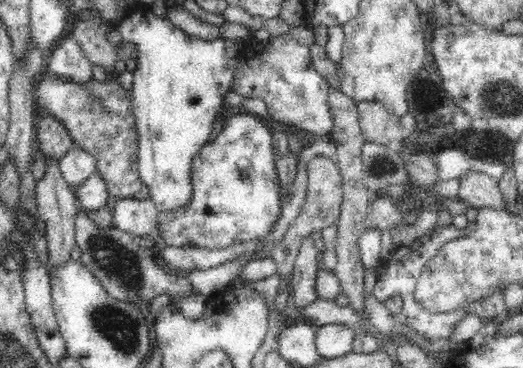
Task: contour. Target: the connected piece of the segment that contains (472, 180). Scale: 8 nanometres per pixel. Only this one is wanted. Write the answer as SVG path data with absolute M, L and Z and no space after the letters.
M470 172L468 175L461 176L457 199L464 202L467 206L475 209L483 207L494 207L501 211L507 210L507 203L503 198L503 193L499 190L498 183L487 174L481 172Z

